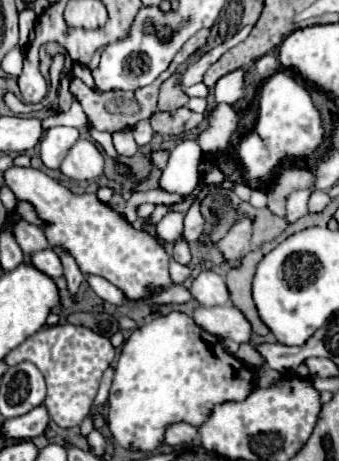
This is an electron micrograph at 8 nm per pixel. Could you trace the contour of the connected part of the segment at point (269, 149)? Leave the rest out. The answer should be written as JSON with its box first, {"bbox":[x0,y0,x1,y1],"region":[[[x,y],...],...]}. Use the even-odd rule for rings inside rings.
{"bbox":[237,69,323,190],"region":[[[285,69],[273,74],[263,84],[261,96],[259,96],[257,126],[255,126],[253,132],[243,136],[243,140],[237,146],[237,156],[239,156],[239,162],[245,168],[245,180],[249,182],[249,186],[267,190],[273,184],[273,172],[283,158],[287,158],[287,156],[291,156],[291,158],[311,158],[311,154],[319,148],[321,142],[323,142],[323,126],[321,126],[319,110],[313,106],[306,85],[302,81],[300,82],[296,76],[294,77],[290,70]]]}

